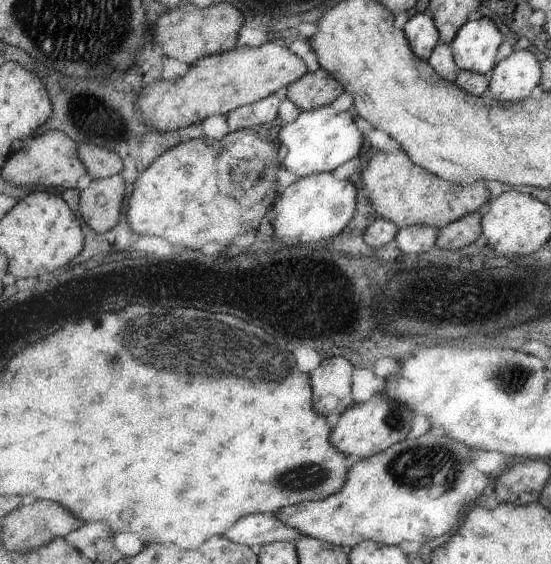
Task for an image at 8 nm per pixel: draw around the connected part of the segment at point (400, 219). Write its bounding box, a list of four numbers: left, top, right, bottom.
[360,151,490,229]

